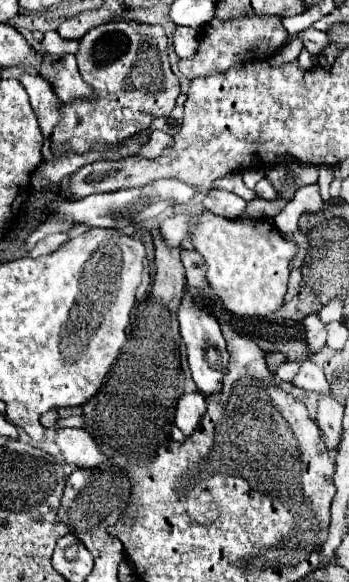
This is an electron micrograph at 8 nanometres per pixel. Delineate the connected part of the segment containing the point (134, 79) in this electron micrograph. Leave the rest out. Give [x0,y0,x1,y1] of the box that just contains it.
[51,20,179,154]

